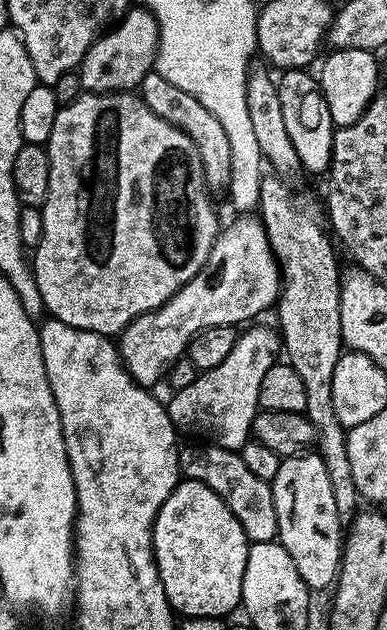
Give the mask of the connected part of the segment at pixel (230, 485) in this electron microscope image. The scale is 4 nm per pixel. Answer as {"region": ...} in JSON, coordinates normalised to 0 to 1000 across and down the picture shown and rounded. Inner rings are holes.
{"region":[[[545,706],[506,708],[517,710],[463,717],[473,759],[522,763],[522,770],[553,776],[553,783],[563,783],[563,789],[584,795],[594,814],[615,821],[615,833],[625,833],[643,863],[705,860],[721,851],[724,841],[718,814],[708,814],[703,768],[677,763],[677,757],[656,757],[656,751],[636,744],[636,737],[625,733],[625,725],[612,717]]]}

